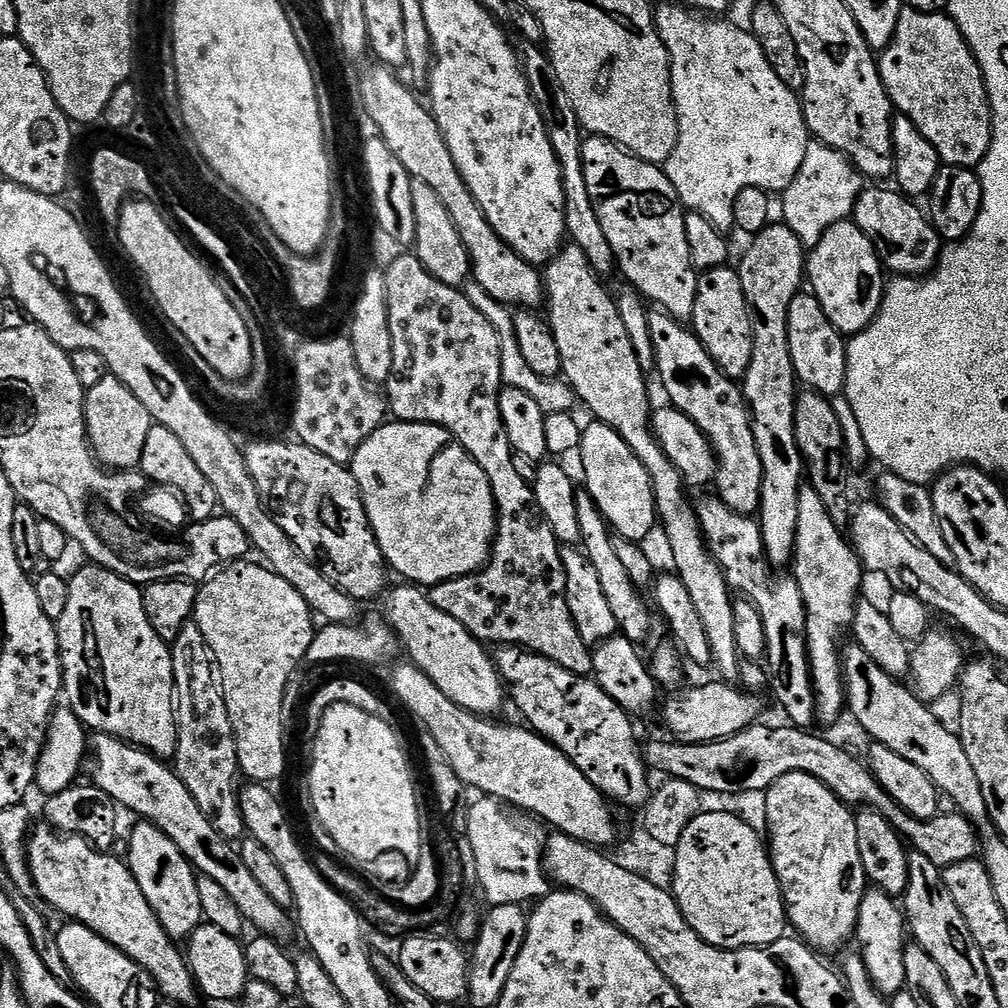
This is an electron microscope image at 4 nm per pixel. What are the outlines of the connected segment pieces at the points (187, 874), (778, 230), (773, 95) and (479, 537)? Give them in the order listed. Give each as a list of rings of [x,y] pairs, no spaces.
[[[147,822],[137,823],[132,836],[127,837],[128,852],[126,863],[134,874],[138,886],[142,886],[142,894],[146,894],[146,902],[154,910],[158,922],[162,922],[162,930],[173,940],[180,942],[191,936],[193,930],[204,920],[202,902],[198,902],[198,875],[191,862],[158,830],[158,826]]]
[[[783,222],[769,223],[751,240],[752,245],[738,263],[752,323],[752,357],[742,381],[742,391],[748,414],[752,417],[758,458],[762,458],[762,498],[758,519],[766,558],[773,569],[784,570],[787,564],[789,567],[793,563],[796,554],[798,498],[806,476],[806,465],[794,434],[798,381],[796,367],[790,358],[788,337],[790,302],[801,291],[800,283],[803,285],[806,280],[806,250],[798,234]]]
[[[679,3],[676,4],[664,4],[661,8],[659,5],[654,12],[656,29],[670,58],[672,97],[676,103],[676,117],[680,123],[674,154],[670,154],[670,158],[662,167],[685,209],[701,212],[706,218],[710,218],[710,222],[714,222],[716,228],[728,230],[733,227],[734,198],[738,198],[738,194],[742,194],[742,190],[762,188],[769,194],[775,194],[775,192],[780,194],[790,186],[790,182],[794,182],[794,174],[798,174],[798,169],[802,166],[802,158],[806,158],[806,146],[810,142],[810,133],[804,121],[801,97],[793,89],[788,88],[786,82],[782,82],[782,78],[778,78],[778,74],[774,74],[774,70],[770,70],[770,62],[766,62],[766,54],[762,54],[762,46],[758,46],[758,42],[747,27],[735,28],[734,25],[727,24],[724,18],[709,18],[707,15],[697,14]]]
[[[386,422],[354,454],[350,465],[352,477],[356,479],[356,484],[360,487],[360,501],[364,503],[364,509],[368,515],[368,521],[372,527],[372,533],[376,536],[378,546],[382,550],[387,567],[393,573],[405,576],[405,581],[416,586],[431,586],[441,584],[447,580],[453,580],[459,576],[468,576],[471,572],[478,572],[488,562],[488,557],[492,555],[492,542],[496,535],[496,499],[492,493],[490,482],[486,478],[484,468],[470,458],[470,454],[462,445],[456,443],[456,439],[444,428],[436,424],[406,424],[403,422]]]

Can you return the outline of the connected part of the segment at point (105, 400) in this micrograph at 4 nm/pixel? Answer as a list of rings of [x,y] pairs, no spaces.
[[[109,374],[102,382],[98,382],[98,386],[87,389],[84,421],[88,427],[88,442],[97,461],[105,469],[139,469],[142,446],[146,446],[146,434],[150,434],[154,421],[146,406],[134,398],[134,394],[121,380]]]

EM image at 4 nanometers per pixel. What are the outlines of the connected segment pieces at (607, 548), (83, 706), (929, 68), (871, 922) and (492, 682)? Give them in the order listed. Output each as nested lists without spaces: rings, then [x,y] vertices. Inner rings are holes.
[[[580,490],[576,493],[576,509],[578,510],[578,530],[580,531],[580,544],[582,545],[582,550],[587,554],[587,556],[590,558],[590,562],[594,566],[594,570],[598,570],[598,579],[600,579],[602,590],[606,594],[606,602],[608,605],[610,605],[610,610],[612,613],[614,613],[614,618],[616,619],[616,627],[619,629],[619,631],[622,633],[622,635],[627,638],[628,640],[633,640],[633,642],[637,645],[643,645],[643,640],[647,638],[648,635],[652,632],[652,614],[654,615],[653,609],[650,607],[648,609],[648,604],[646,601],[644,601],[644,595],[645,593],[641,591],[641,589],[636,587],[636,583],[632,581],[630,578],[630,573],[624,568],[623,563],[618,558],[618,550],[614,550],[614,542],[612,541],[613,538],[613,531],[611,528],[608,527],[608,524],[604,520],[604,515],[601,514],[601,512],[598,510],[598,506],[594,502],[594,498],[592,495],[590,495],[589,492],[586,490]]]
[[[87,567],[78,569],[70,576],[70,602],[66,602],[62,618],[55,621],[56,636],[60,639],[60,664],[64,668],[62,692],[66,697],[67,707],[83,722],[85,729],[125,740],[127,744],[143,748],[160,760],[171,761],[178,746],[178,708],[174,703],[176,666],[173,649],[169,641],[154,634],[150,618],[146,618],[143,591],[137,585],[105,568]]]
[[[901,7],[892,44],[879,53],[878,67],[893,109],[910,118],[910,122],[922,130],[922,138],[938,150],[945,165],[971,169],[980,165],[992,141],[992,108],[988,105],[982,70],[951,16],[944,12],[919,12],[917,8]]]
[[[879,890],[865,891],[862,906],[858,910],[854,940],[855,943],[860,943],[858,955],[864,959],[864,965],[870,974],[870,982],[879,990],[881,996],[891,998],[894,994],[905,991],[906,917],[901,905],[893,897]]]
[[[393,587],[387,593],[386,620],[396,631],[406,656],[408,652],[407,659],[422,669],[434,682],[434,686],[438,686],[438,690],[442,690],[442,694],[446,694],[446,698],[458,706],[481,718],[496,714],[492,712],[498,711],[504,700],[506,704],[506,685],[500,678],[500,669],[496,667],[489,649],[473,638],[462,622],[454,622],[450,614],[442,614],[442,610],[431,604],[419,587],[404,587],[408,588]]]

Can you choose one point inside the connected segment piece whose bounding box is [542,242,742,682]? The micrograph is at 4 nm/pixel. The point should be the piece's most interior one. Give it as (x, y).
(599, 362)

